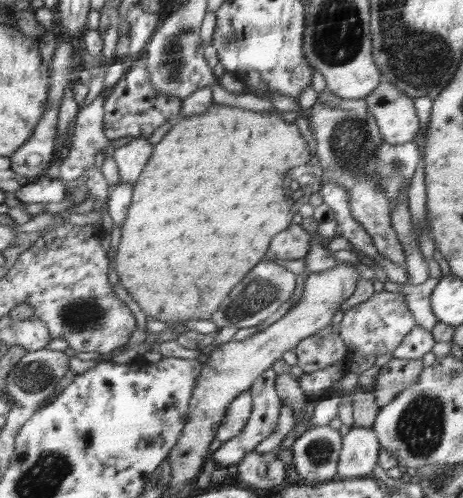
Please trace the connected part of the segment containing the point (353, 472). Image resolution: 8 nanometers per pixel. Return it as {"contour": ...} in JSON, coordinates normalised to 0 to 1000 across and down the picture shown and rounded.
{"contour":[[[760,857],[741,880],[730,960],[790,956],[814,940],[821,904],[816,871],[803,859]]]}

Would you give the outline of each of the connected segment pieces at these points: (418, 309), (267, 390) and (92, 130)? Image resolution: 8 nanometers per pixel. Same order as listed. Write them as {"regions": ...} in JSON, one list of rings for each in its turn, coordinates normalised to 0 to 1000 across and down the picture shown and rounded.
{"regions":[[[[825,554],[823,558],[829,564],[832,584],[868,588],[875,594],[881,622],[890,629],[898,653],[931,665],[946,647],[946,639],[933,627],[929,596],[955,554],[942,558],[924,556],[918,566],[901,572],[888,566],[855,570],[855,566],[838,564]]],[[[583,739],[570,745],[559,761],[553,763],[551,771],[540,779],[542,799],[544,799],[544,823],[542,835],[531,847],[531,855],[523,863],[521,871],[514,876],[482,888],[458,914],[458,924],[482,938],[497,938],[501,934],[514,934],[521,926],[544,908],[551,906],[551,898],[570,884],[579,880],[585,871],[596,867],[596,857],[600,857],[600,839],[605,833],[605,819],[609,819],[609,807],[594,781],[594,763],[598,761],[598,751]]],[[[218,187],[186,215],[171,223],[156,251],[151,289],[130,331],[127,355],[138,363],[168,357],[203,329],[207,309],[238,289],[225,269],[222,209]]]]}

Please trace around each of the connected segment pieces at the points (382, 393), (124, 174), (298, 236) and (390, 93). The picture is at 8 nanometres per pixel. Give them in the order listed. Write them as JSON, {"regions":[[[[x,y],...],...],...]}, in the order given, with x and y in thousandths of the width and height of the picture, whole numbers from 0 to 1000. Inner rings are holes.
{"regions":[[[[849,719],[829,731],[808,763],[808,793],[819,819],[888,779],[911,751],[911,719]]],[[[302,277],[287,279],[246,303],[244,319],[257,335],[257,367],[292,371],[322,313],[330,307],[330,293],[320,287],[320,277]]],[[[629,450],[626,458],[600,466],[579,498],[579,514],[570,522],[594,524],[598,518],[609,522],[644,522],[659,518],[667,494],[672,492],[672,470],[665,470],[648,452]]],[[[825,163],[788,203],[829,283],[860,293],[896,281],[907,247],[894,197],[866,185],[857,171]]]]}

